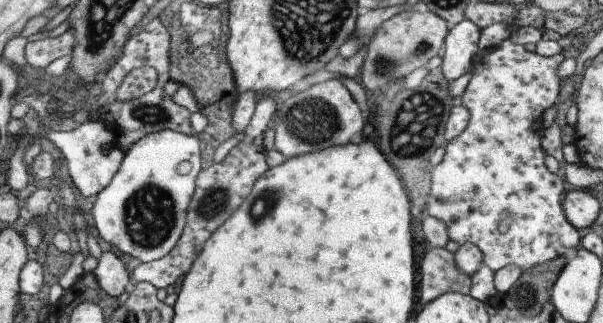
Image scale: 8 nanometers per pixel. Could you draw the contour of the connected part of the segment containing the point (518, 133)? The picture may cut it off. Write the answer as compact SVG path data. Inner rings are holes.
M505 40L499 46L481 53L476 60L472 70L473 78L469 81L460 103L465 105L471 113L468 127L457 138L450 140L445 148L443 160L434 167L431 179L431 191L425 200L427 202L426 214L431 217L440 218L448 226L451 240L457 242L459 246L473 243L479 246L484 254L484 264L490 266L495 272L509 265L517 265L523 269L536 267L537 265L551 262L553 259L564 257L569 250L575 250L581 242L581 234L576 226L571 224L564 210L563 194L565 194L565 181L557 174L549 172L545 158L547 153L543 150L543 134L545 134L545 120L543 115L549 107L557 102L559 90L561 90L561 79L558 75L559 65L565 60L565 56L559 53L552 57L544 57L537 52L527 52L523 45L514 44L513 40Z

